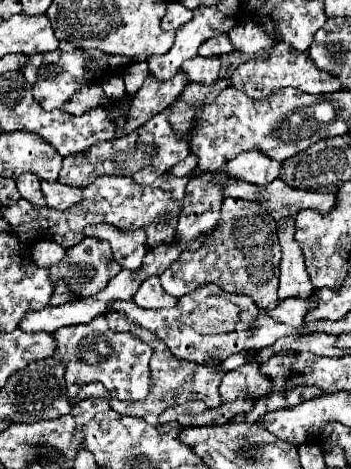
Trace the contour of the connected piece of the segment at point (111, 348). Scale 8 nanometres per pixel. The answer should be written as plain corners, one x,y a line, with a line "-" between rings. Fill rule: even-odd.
95,318
95,322
89,322
83,326
67,326
63,330
57,330
53,336
57,340
57,350
53,356
67,366
65,382
67,382
67,396
71,404
75,402
75,396
79,394
81,384
87,384
93,380
99,380
113,398
119,398
119,400
147,398
151,390
149,358
153,354
149,344
137,340
131,334
113,332
107,326
105,318
-
89,338
107,338
107,340
89,340

